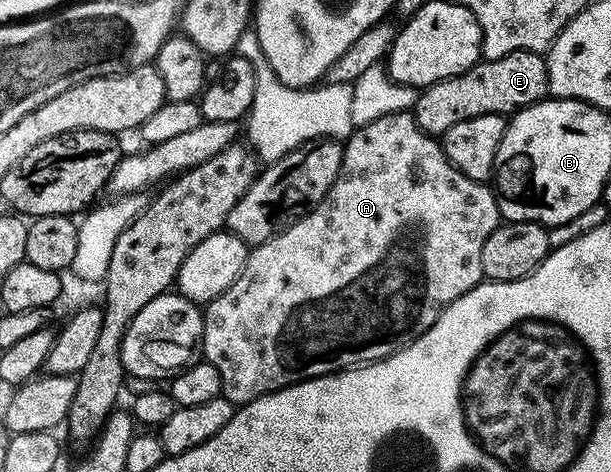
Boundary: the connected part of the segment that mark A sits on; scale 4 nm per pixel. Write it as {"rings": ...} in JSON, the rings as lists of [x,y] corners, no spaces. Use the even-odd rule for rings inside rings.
{"rings":[[[398,113],[386,116],[380,116],[379,119],[372,120],[371,123],[357,127],[349,138],[345,139],[342,148],[342,167],[338,173],[338,179],[332,184],[332,188],[324,196],[324,200],[320,200],[320,204],[316,204],[305,216],[299,218],[289,226],[287,230],[281,230],[272,240],[268,240],[264,244],[253,247],[246,255],[246,263],[240,272],[240,276],[236,276],[236,280],[232,280],[232,284],[224,292],[220,292],[220,296],[216,296],[211,302],[205,303],[204,313],[202,315],[202,352],[201,357],[205,361],[211,362],[216,368],[216,372],[220,372],[222,377],[222,397],[233,402],[235,407],[246,405],[246,403],[256,400],[265,394],[274,394],[278,390],[283,390],[286,386],[294,386],[297,382],[306,382],[310,378],[323,378],[325,374],[337,374],[343,370],[352,370],[356,366],[368,366],[371,362],[379,362],[381,358],[392,356],[396,351],[403,350],[409,342],[416,341],[426,329],[434,323],[442,314],[442,309],[450,302],[454,302],[460,296],[464,296],[472,288],[476,288],[478,283],[483,281],[482,265],[480,264],[480,252],[484,252],[484,240],[488,240],[488,236],[492,236],[492,232],[500,224],[500,215],[498,213],[498,199],[495,191],[491,189],[487,183],[477,182],[476,180],[468,180],[464,176],[464,172],[460,172],[448,160],[448,156],[442,151],[442,143],[433,134],[425,134],[418,127],[418,121],[414,119],[413,113]]]}

